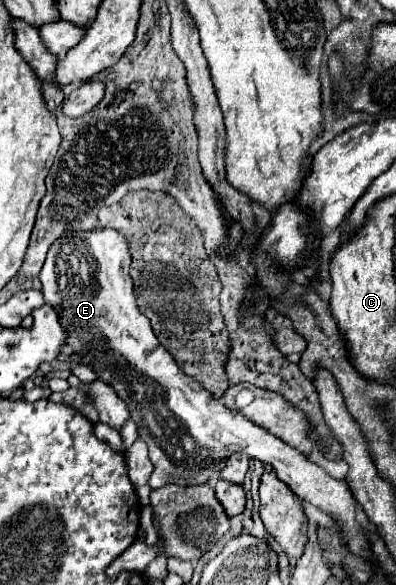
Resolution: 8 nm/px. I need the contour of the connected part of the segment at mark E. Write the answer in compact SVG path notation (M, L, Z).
M115 229L67 231L65 237L57 239L51 245L39 279L43 283L45 303L57 311L59 321L67 333L67 343L71 345L73 351L81 351L79 361L87 363L89 359L89 365L97 373L97 379L111 385L117 391L117 395L127 403L131 419L137 423L141 439L149 445L149 457L155 465L149 485L153 489L159 489L173 481L177 481L177 485L197 485L199 481L207 481L213 473L219 473L223 461L231 453L245 451L251 459L259 459L263 465L273 467L277 477L283 483L287 483L295 495L301 495L313 505L319 505L327 515L341 521L345 527L345 539L349 541L353 553L367 557L371 549L363 527L355 521L355 499L349 485L345 481L333 479L321 467L307 461L307 457L301 451L277 439L269 431L253 425L241 413L225 407L219 399L213 399L213 395L207 389L203 389L193 377L185 375L177 367L169 351L157 341L149 319L141 315L141 311L135 305L133 281L129 277L129 263L131 263L131 255L129 255L127 241Z

